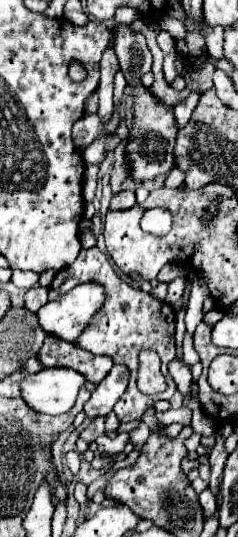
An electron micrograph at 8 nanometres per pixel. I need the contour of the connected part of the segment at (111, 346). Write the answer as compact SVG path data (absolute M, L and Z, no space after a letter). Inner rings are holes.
M97 247L85 249L79 253L77 261L65 269L61 269L49 289L49 299L57 299L59 295L67 293L69 289L73 289L79 283L85 281L99 281L101 285L105 285L105 307L97 313L97 317L93 317L93 321L89 323L89 327L85 329L85 333L77 339L77 345L81 345L83 349L97 353L97 355L109 355L115 363L125 363L131 371L131 379L127 385L127 391L123 393L123 397L117 401L115 405L115 415L119 417L119 421L129 423L135 419L141 419L143 411L153 405L155 399L171 399L173 393L177 391L175 381L171 379L171 375L167 373L167 363L175 357L175 309L165 305L165 301L157 301L155 297L151 297L145 291L139 291L137 287L131 287L127 281L123 281L115 271L111 261L107 259L105 253L101 253ZM143 349L153 349L159 353L161 361L163 361L163 375L167 379L167 389L163 393L157 395L145 395L137 389L135 385L135 367L139 365L139 353Z

